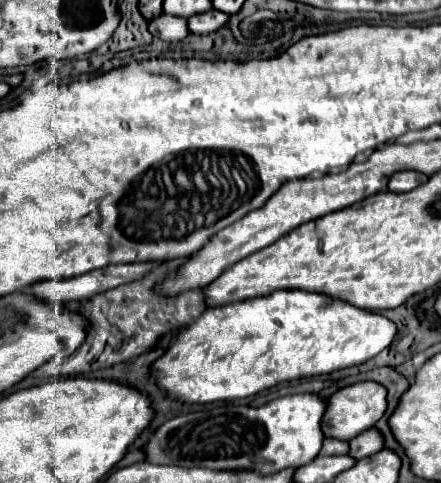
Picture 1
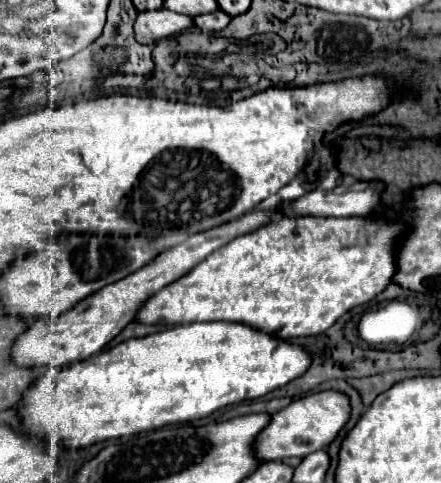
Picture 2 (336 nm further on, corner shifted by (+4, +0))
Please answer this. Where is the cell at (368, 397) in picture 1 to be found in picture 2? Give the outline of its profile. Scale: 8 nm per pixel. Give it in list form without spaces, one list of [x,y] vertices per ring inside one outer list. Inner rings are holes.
[[[325,390],[325,392],[317,392],[311,396],[293,400],[287,408],[283,408],[281,412],[275,412],[269,426],[259,434],[257,446],[255,446],[257,456],[269,462],[269,460],[281,460],[289,456],[305,458],[311,452],[323,450],[337,438],[341,428],[347,424],[349,414],[351,414],[349,398],[337,390]]]

